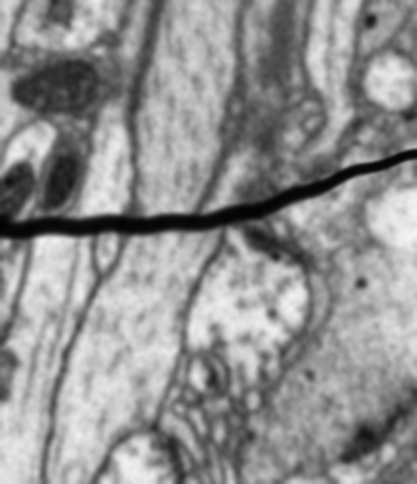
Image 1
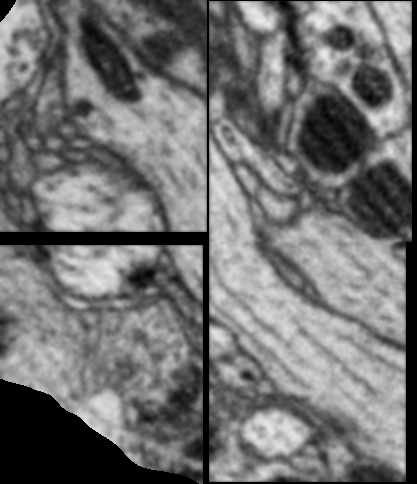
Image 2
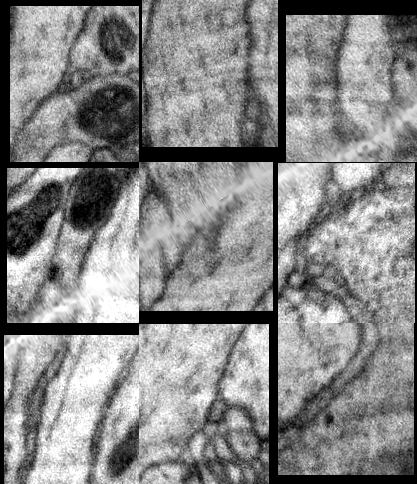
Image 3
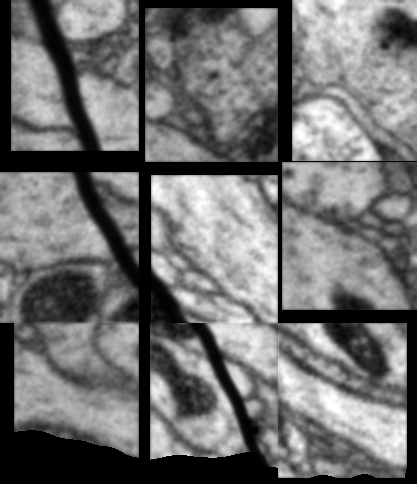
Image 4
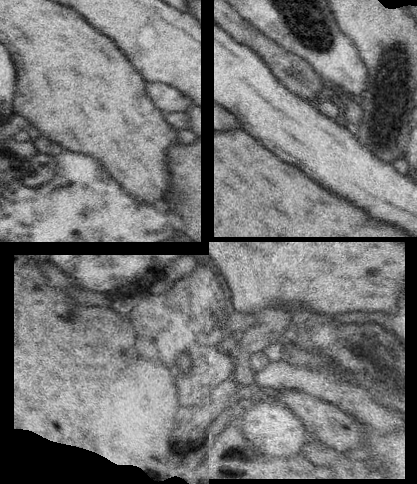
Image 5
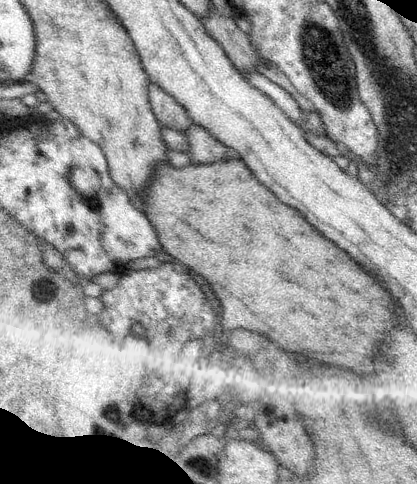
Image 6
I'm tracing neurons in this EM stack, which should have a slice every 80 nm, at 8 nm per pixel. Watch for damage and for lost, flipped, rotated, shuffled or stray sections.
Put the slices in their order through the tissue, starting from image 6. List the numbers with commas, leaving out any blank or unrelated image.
6, 5, 1, 3, 4, 2

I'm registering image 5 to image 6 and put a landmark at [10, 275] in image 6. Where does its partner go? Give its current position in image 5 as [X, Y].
[28, 309]

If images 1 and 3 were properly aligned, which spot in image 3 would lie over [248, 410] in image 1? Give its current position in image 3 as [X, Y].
[283, 443]

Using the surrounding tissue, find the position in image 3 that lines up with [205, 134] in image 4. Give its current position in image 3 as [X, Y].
[325, 235]

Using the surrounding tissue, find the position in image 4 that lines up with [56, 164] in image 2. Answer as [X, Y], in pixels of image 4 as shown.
[369, 201]

